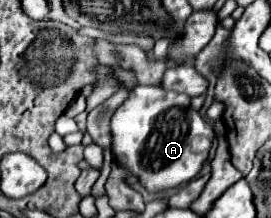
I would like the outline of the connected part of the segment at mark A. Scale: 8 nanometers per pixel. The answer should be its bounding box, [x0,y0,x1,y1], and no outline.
[111,85,213,193]

